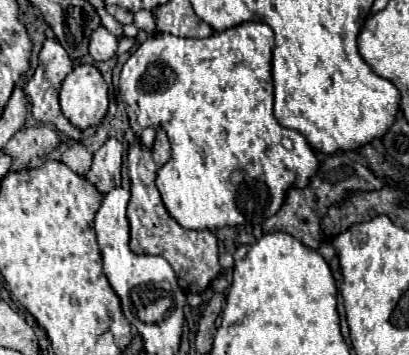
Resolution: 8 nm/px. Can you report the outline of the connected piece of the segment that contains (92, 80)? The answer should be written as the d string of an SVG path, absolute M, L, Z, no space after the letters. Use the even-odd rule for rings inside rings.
M91 64L75 66L59 90L59 102L69 122L85 130L103 122L109 106L107 84L101 72Z

